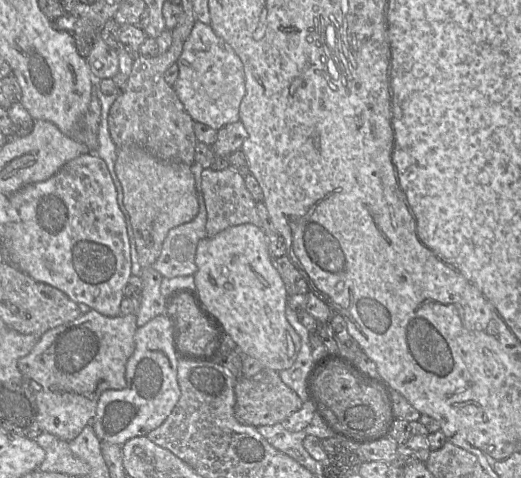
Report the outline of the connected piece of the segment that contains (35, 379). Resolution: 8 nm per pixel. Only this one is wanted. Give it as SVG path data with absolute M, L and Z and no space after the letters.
M91 309L72 322L48 330L42 334L32 351L19 359L21 385L31 391L38 407L38 424L42 432L48 432L61 440L71 442L91 424L100 395L108 389L126 387L126 363L135 351L137 315L104 316Z

